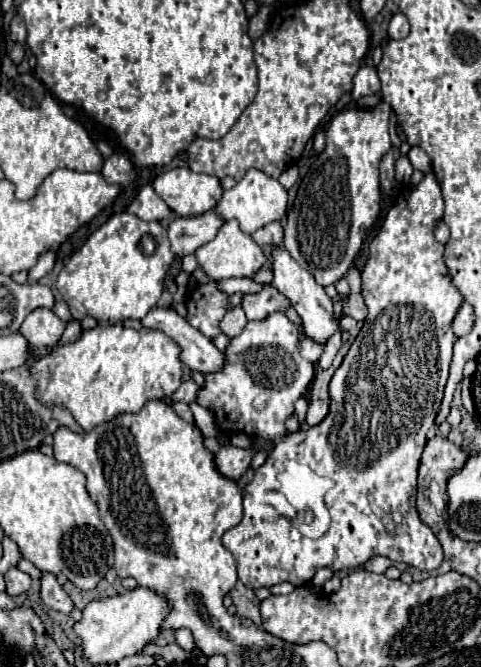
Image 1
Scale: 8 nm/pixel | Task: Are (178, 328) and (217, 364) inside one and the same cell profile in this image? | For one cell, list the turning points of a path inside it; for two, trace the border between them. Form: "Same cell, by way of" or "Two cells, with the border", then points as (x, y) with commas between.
Same cell, by way of (195, 336)

